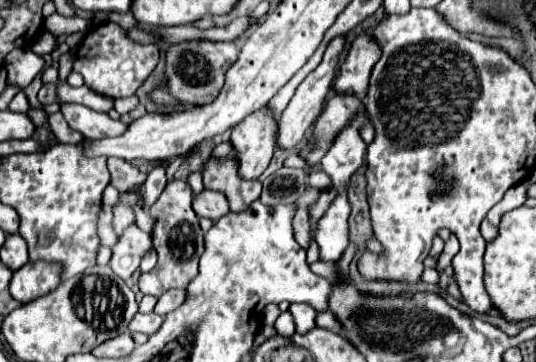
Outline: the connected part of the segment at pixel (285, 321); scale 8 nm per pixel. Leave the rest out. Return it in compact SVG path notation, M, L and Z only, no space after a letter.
M285 311L285 313L281 313L281 315L277 317L275 329L277 329L277 333L281 333L283 337L291 337L291 335L295 333L295 323L293 323L293 317L291 317L289 311Z

